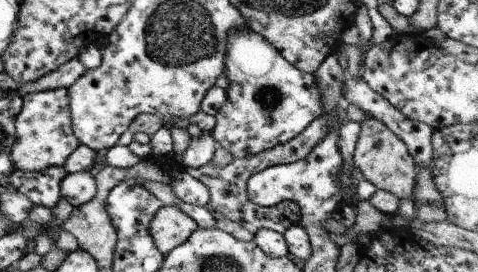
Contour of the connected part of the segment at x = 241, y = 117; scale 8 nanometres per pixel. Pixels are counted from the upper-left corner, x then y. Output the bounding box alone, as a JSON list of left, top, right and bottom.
[210,27,323,158]

